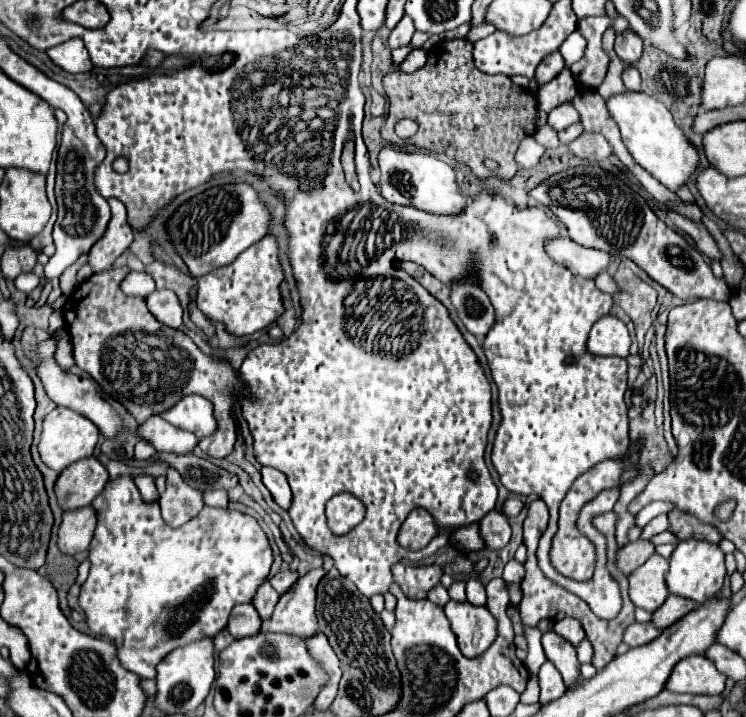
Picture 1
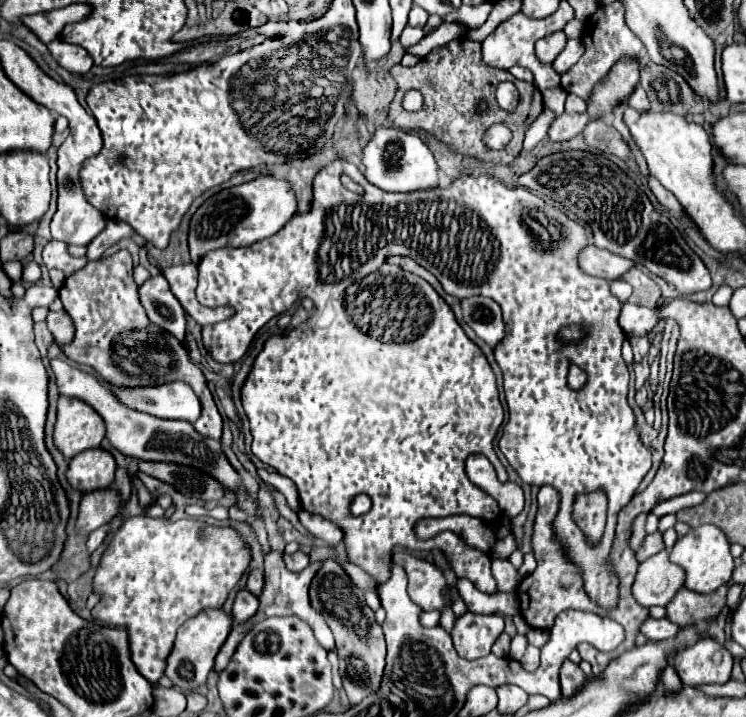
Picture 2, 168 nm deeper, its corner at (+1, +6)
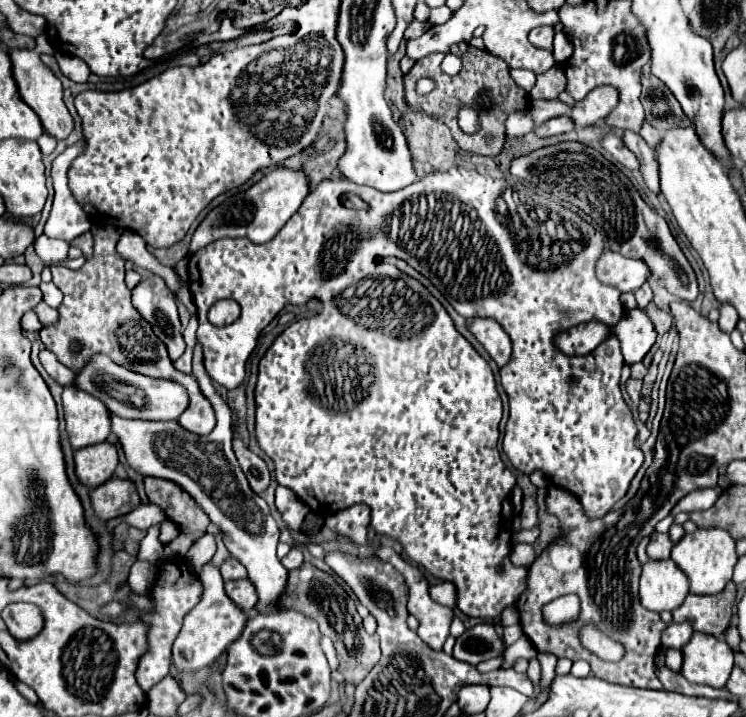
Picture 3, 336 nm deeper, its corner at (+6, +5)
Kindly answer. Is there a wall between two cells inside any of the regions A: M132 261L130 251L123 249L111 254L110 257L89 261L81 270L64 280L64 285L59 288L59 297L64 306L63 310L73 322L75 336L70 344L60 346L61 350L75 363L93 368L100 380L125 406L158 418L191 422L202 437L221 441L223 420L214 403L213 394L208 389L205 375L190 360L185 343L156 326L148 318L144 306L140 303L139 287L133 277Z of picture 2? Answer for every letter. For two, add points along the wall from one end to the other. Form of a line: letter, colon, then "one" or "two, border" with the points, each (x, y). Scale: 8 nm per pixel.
A: two, border (109, 387), (136, 388), (183, 381), (200, 402), (201, 411), (194, 424)

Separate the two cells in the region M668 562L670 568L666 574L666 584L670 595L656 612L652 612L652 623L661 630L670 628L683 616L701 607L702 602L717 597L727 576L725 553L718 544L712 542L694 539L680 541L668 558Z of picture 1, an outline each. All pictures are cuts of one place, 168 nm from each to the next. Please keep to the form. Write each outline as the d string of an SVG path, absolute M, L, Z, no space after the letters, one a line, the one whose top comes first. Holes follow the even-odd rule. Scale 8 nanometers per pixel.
M694 539L680 541L668 558L668 562L670 568L666 574L666 584L670 594L695 600L698 603L717 597L722 589L723 580L727 576L725 553L719 548L718 544L712 542Z
M670 594L665 603L656 612L652 612L652 623L657 628L666 630L675 622L681 620L683 616L690 614L690 612L699 607L701 607L701 603L695 602L695 600L688 600L688 598Z

